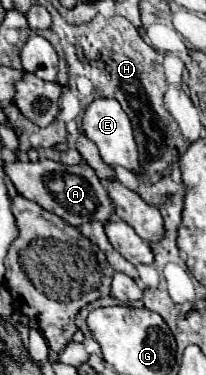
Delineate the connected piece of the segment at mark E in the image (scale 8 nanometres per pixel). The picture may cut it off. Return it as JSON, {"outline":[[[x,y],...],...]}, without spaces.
{"outline":[[[96,98],[82,120],[82,130],[86,132],[86,136],[98,146],[100,156],[104,160],[104,164],[108,166],[124,166],[132,172],[142,172],[140,160],[138,160],[138,146],[134,140],[134,132],[132,132],[132,124],[128,120],[128,114],[122,110],[118,100],[108,100],[108,98]]]}

